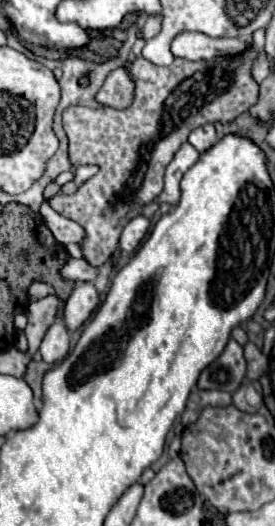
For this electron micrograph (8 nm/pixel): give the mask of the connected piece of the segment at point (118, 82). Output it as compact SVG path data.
M125 68L111 70L97 94L97 102L113 108L123 108L131 104L131 98L133 98L133 82L125 72Z

